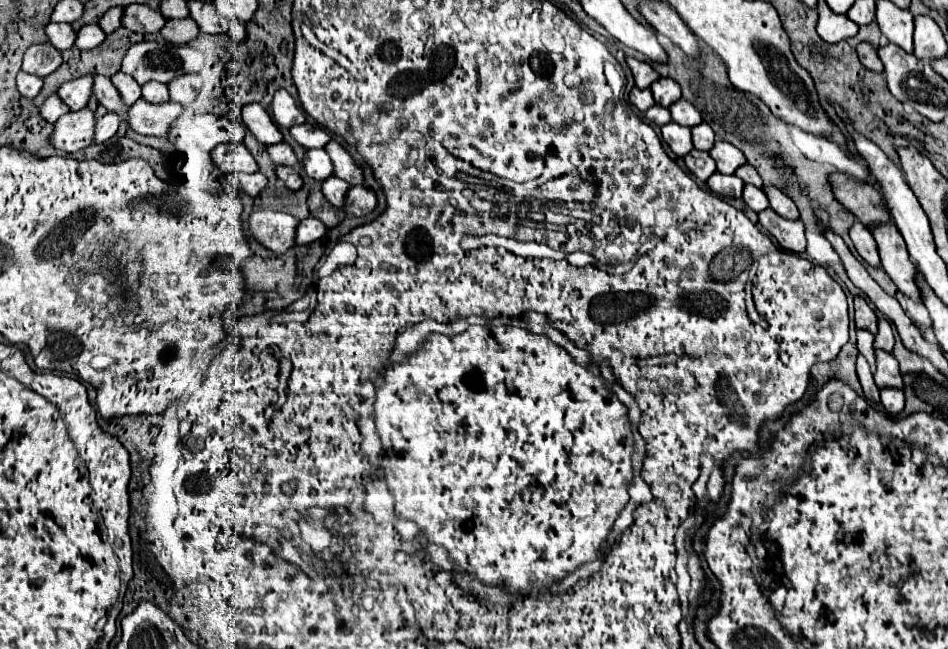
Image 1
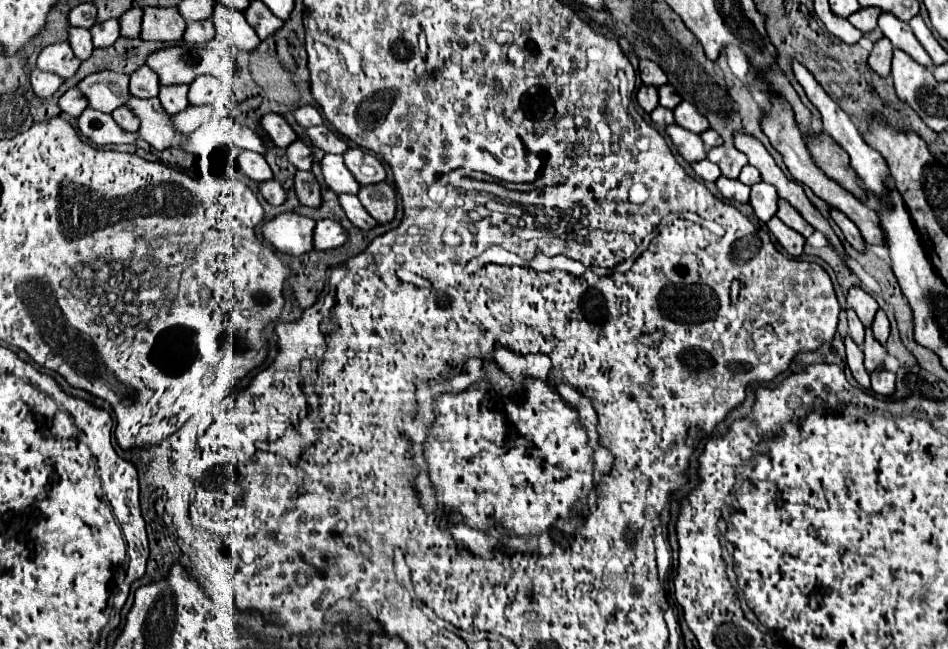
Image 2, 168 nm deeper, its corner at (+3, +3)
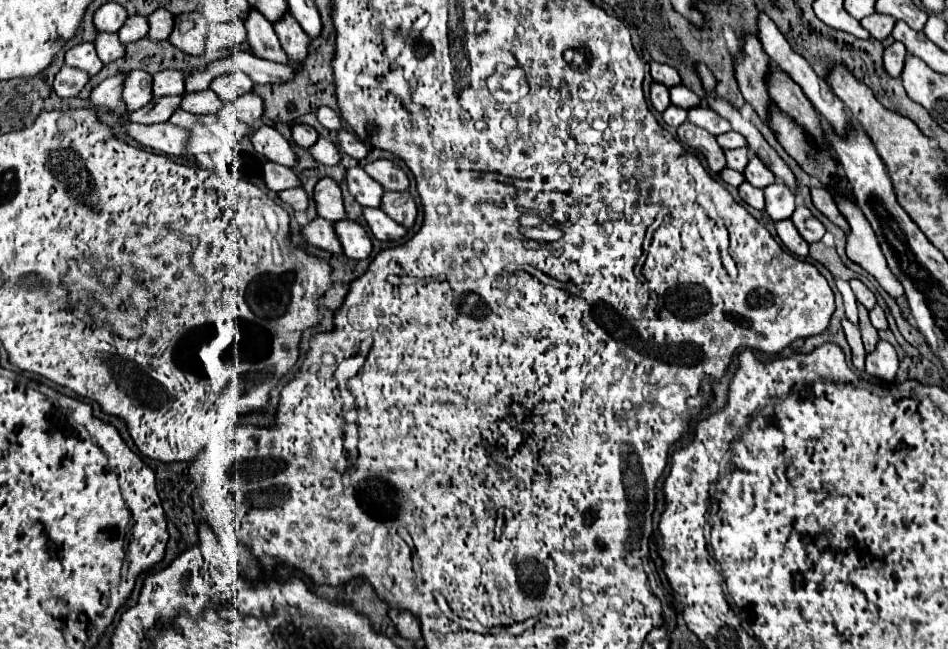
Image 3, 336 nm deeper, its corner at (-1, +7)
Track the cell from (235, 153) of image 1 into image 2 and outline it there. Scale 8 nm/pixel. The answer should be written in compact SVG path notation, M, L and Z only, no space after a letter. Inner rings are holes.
M234 149L234 157L240 163L240 169L244 175L248 175L252 181L256 183L264 183L274 179L272 177L272 169L266 163L266 159L260 153L252 153L252 151L244 151L244 149Z

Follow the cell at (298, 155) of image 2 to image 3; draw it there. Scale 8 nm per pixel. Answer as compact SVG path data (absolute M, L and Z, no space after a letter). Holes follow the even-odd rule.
M320 137L308 151L310 151L312 159L322 165L338 165L338 161L340 161L338 149L332 145L332 141L328 141L324 137Z

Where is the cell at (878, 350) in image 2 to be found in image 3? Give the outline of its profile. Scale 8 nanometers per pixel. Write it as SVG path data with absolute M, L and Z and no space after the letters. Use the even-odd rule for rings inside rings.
M858 305L858 309L860 309L860 333L862 333L862 341L864 341L866 353L872 353L876 349L880 337L878 337L878 331L874 329L874 325L870 323L868 309L864 309L864 305Z

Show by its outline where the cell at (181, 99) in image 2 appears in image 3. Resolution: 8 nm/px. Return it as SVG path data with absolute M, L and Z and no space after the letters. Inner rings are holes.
M210 89L206 91L194 91L194 93L184 93L180 101L180 109L188 113L216 113L222 107L222 101L212 93Z

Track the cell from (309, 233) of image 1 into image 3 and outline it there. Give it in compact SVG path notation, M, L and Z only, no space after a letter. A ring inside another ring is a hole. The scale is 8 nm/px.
M342 219L342 221L334 223L334 231L340 239L340 245L342 245L342 251L346 257L364 259L370 255L372 241L360 223L350 221L350 219Z

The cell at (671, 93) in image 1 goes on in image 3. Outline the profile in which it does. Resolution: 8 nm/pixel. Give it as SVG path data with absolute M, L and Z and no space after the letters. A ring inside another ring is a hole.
M684 85L670 87L670 99L672 99L672 105L676 105L676 107L684 107L684 109L696 107L696 105L700 103L700 99L696 97L696 93L692 93L690 89L686 89Z

